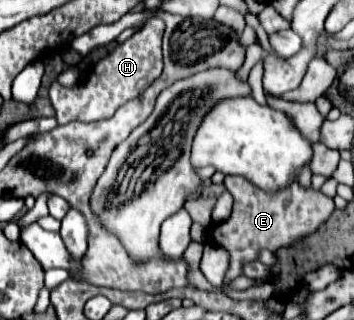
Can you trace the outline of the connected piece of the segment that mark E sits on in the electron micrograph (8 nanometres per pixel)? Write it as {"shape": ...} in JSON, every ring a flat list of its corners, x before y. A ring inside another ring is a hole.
{"shape":[[227,176,225,188,235,198,233,214,229,216,229,220,211,226,207,232,209,242,227,248,231,254,231,266,225,276,225,282,241,276,241,266,245,262,257,260,257,252,261,248,275,252,281,246,291,246,293,240,313,234,335,210,335,204,329,196,313,188,303,188,297,178,289,186,277,192,269,192,269,194,257,188,255,184,251,184,249,180,245,180,243,176]]}

